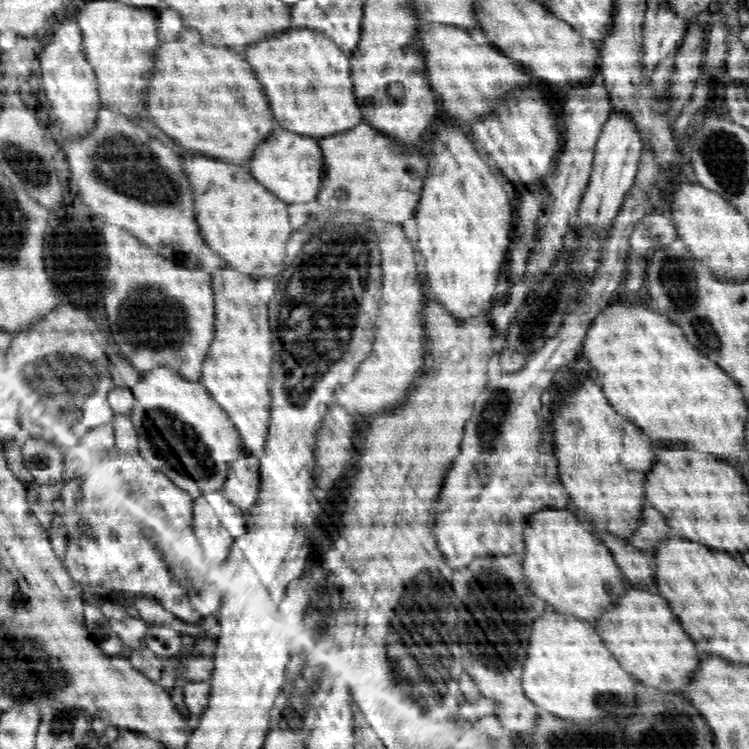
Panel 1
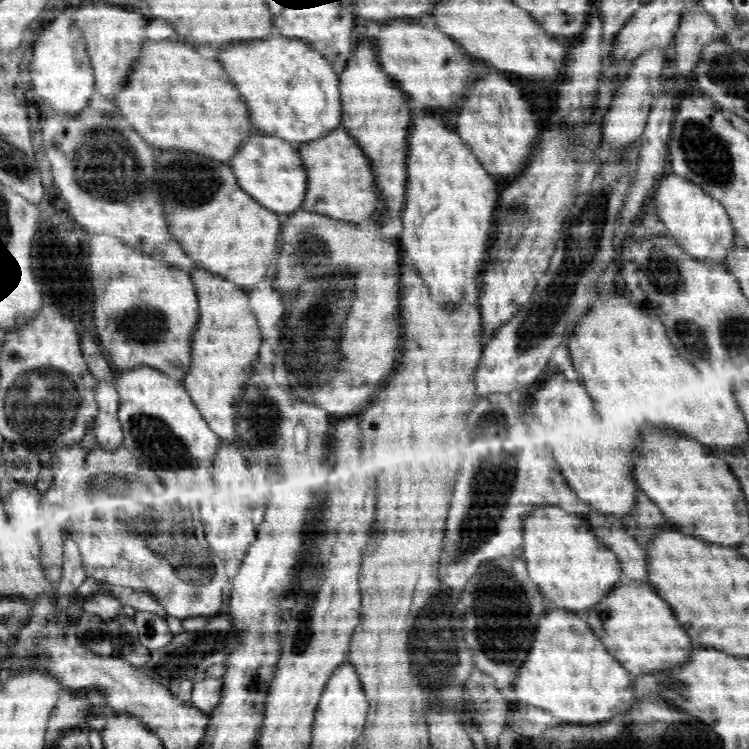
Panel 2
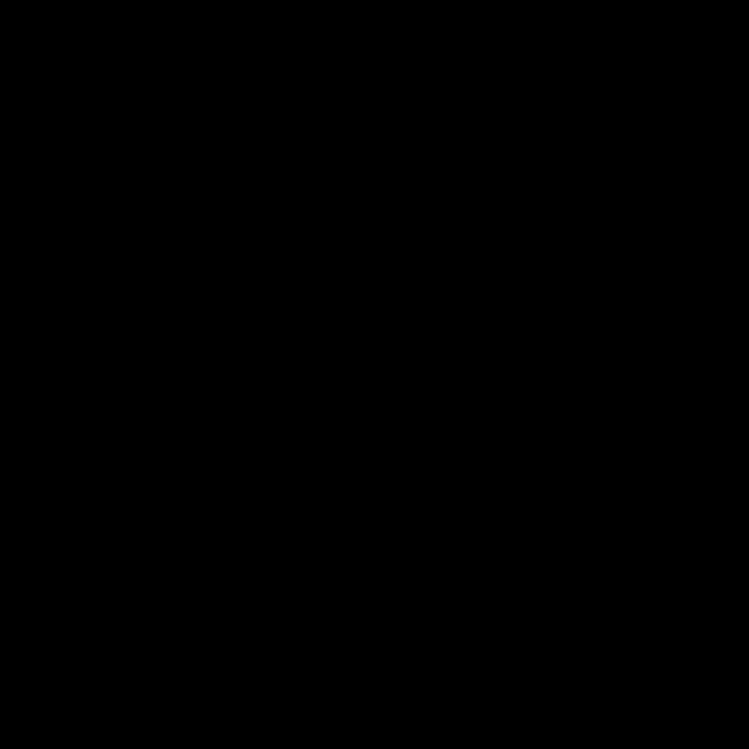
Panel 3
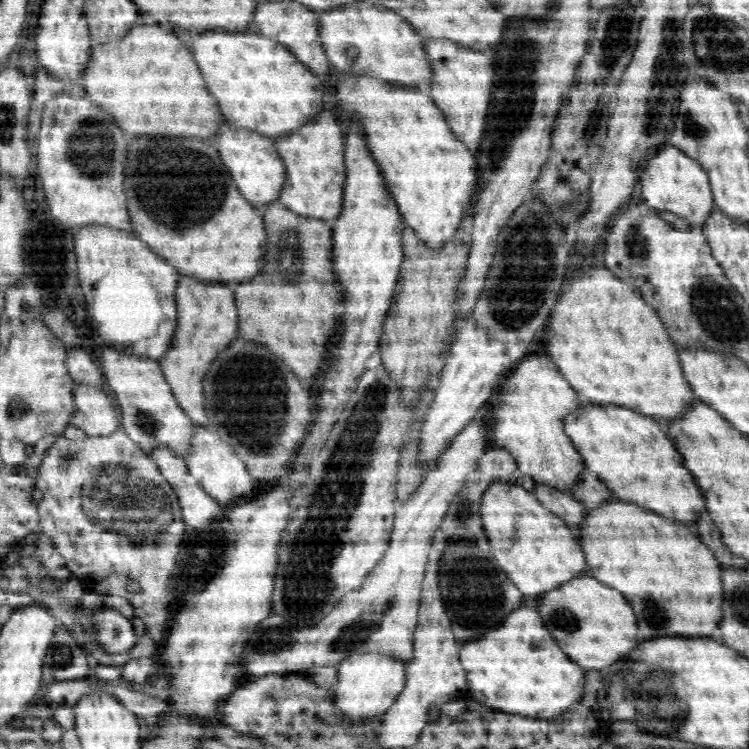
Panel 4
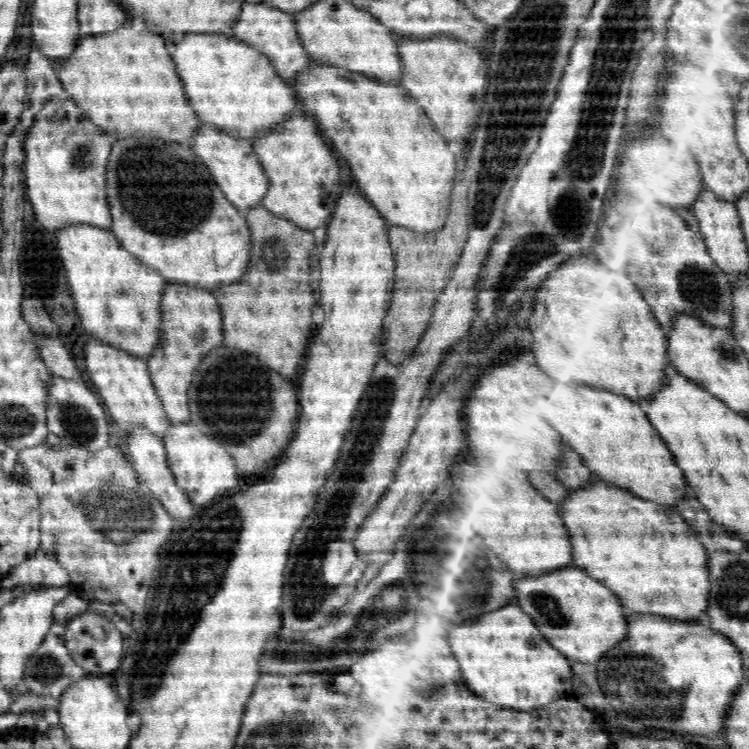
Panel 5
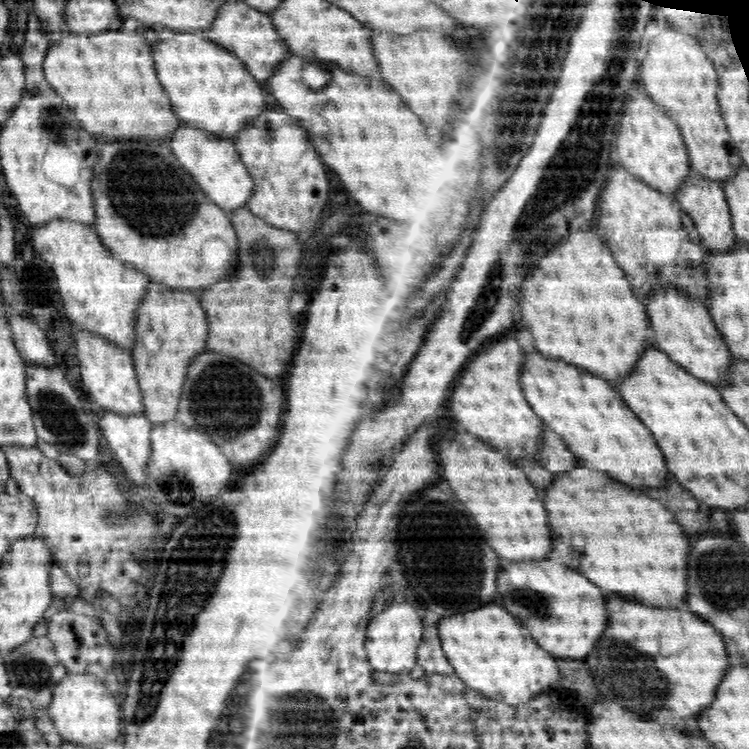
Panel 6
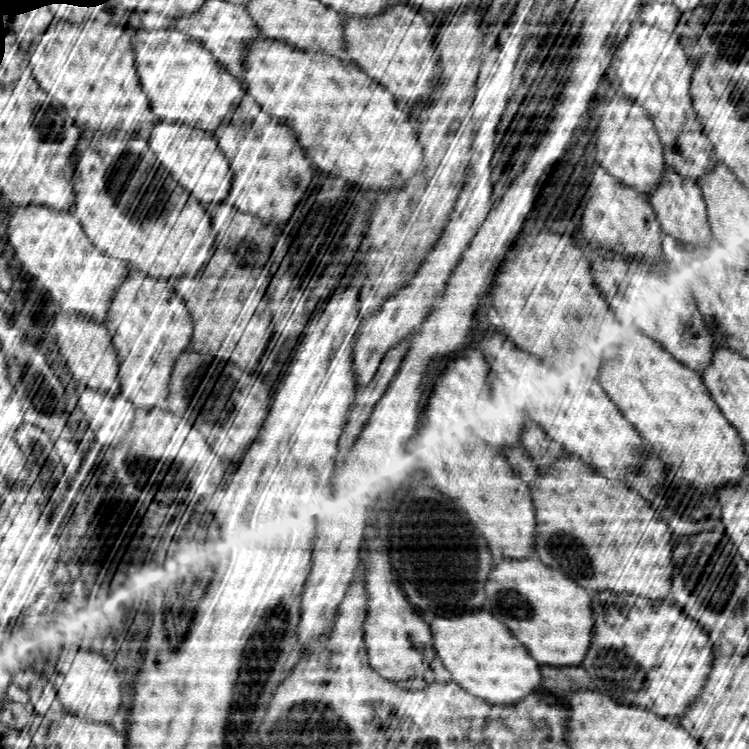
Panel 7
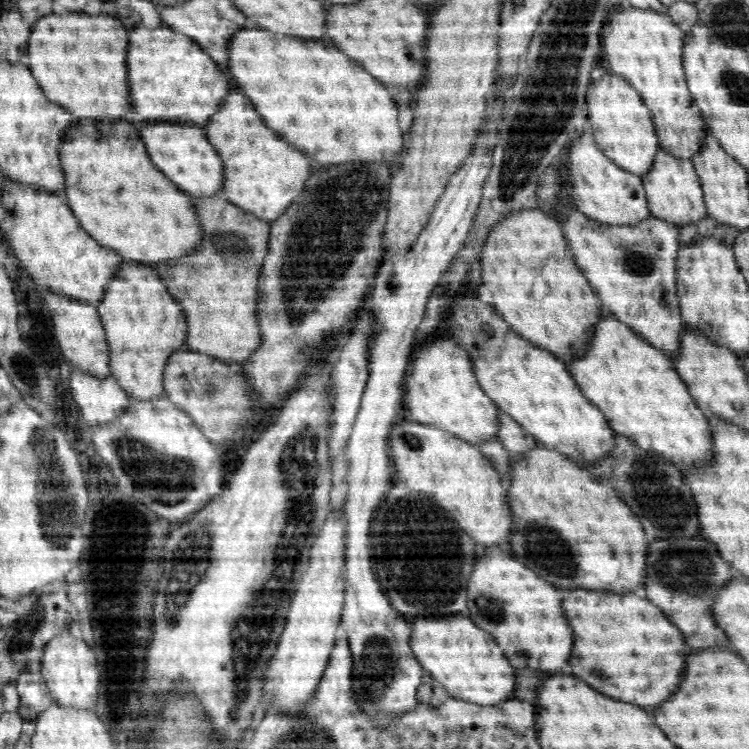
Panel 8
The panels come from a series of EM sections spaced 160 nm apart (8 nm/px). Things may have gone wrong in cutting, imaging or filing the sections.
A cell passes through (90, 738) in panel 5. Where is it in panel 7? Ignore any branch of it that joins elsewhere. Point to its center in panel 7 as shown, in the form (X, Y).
(86, 682)

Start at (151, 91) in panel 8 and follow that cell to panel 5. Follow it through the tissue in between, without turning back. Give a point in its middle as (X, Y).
(233, 85)

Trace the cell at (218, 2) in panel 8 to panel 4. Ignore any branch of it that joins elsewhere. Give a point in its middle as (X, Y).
(287, 21)

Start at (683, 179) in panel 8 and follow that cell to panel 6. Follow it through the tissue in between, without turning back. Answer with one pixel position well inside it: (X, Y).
(705, 201)

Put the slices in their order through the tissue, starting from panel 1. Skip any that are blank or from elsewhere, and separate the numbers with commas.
1, 2, 4, 5, 6, 7, 8

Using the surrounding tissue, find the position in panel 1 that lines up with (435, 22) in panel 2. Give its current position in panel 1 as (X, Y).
(438, 15)

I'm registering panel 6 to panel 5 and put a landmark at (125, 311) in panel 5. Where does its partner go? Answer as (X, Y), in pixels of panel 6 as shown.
(125, 315)

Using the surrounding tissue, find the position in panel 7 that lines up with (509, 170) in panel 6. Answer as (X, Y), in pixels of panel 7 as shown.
(499, 184)

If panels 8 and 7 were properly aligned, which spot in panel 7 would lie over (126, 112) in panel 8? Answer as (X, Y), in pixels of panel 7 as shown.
(119, 116)

